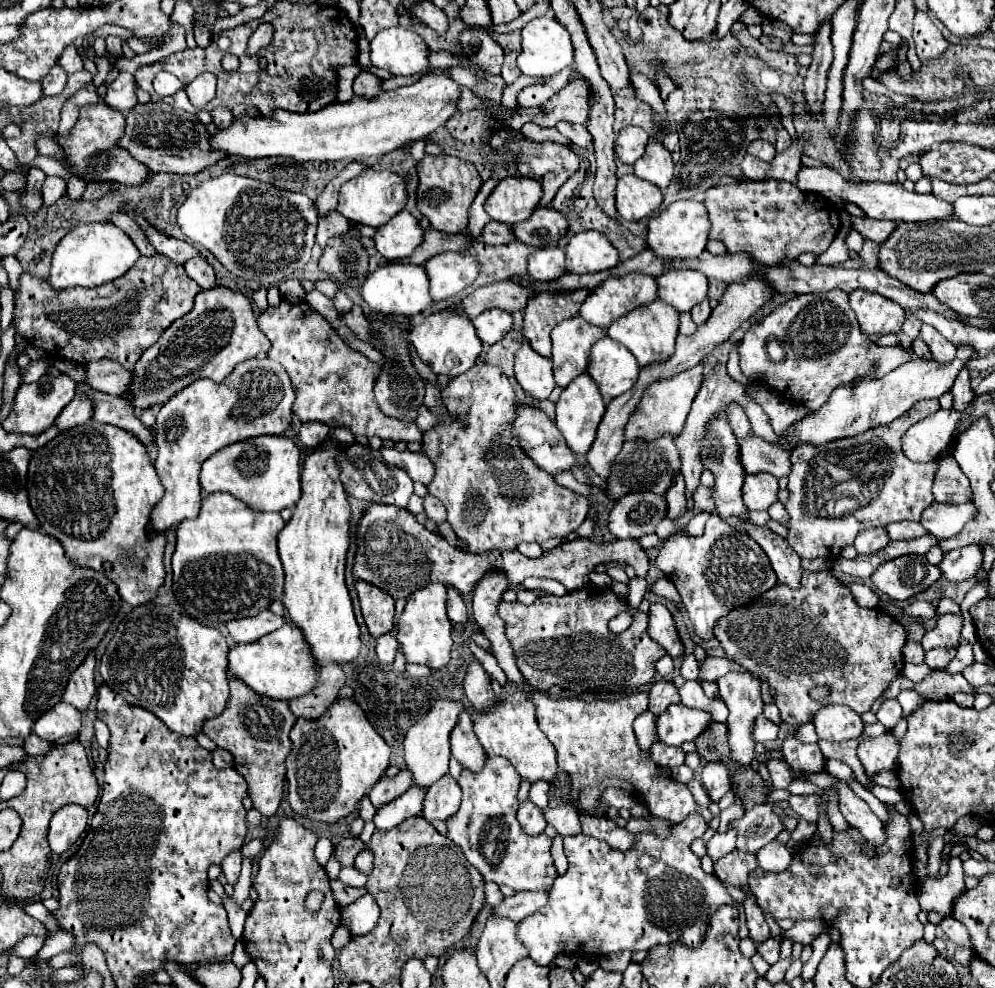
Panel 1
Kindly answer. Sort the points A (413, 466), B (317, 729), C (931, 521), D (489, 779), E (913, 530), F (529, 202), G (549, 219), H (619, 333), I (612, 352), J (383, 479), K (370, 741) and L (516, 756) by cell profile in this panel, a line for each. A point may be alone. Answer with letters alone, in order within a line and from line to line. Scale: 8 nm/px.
A
B K
C
D
E
F
G
H
I
J
L

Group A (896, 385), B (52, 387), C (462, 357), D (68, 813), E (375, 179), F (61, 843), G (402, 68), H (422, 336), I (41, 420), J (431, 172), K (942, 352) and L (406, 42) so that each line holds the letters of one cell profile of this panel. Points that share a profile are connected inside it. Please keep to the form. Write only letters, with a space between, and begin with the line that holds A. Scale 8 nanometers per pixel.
A
B I
C H
D F
E
G L
J
K

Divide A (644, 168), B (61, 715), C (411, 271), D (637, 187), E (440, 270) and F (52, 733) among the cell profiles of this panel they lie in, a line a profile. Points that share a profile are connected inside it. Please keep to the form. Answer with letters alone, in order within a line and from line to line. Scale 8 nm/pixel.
A
B F
C
D
E

